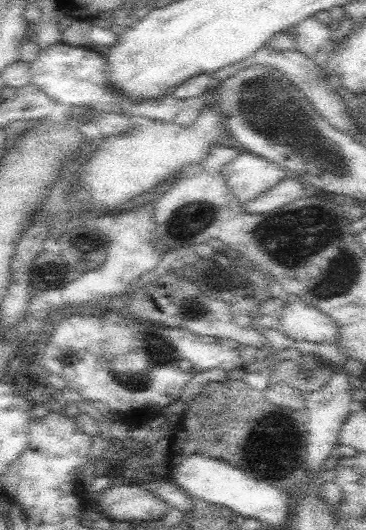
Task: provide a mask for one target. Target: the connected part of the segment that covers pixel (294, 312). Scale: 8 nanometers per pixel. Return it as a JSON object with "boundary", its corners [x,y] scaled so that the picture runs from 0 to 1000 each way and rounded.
{"boundary":[[[784,568],[757,587],[757,625],[768,625],[795,643],[844,643],[844,647],[899,647],[910,651],[921,640],[915,606],[893,594],[866,587],[861,579],[839,575],[833,568]]]}

